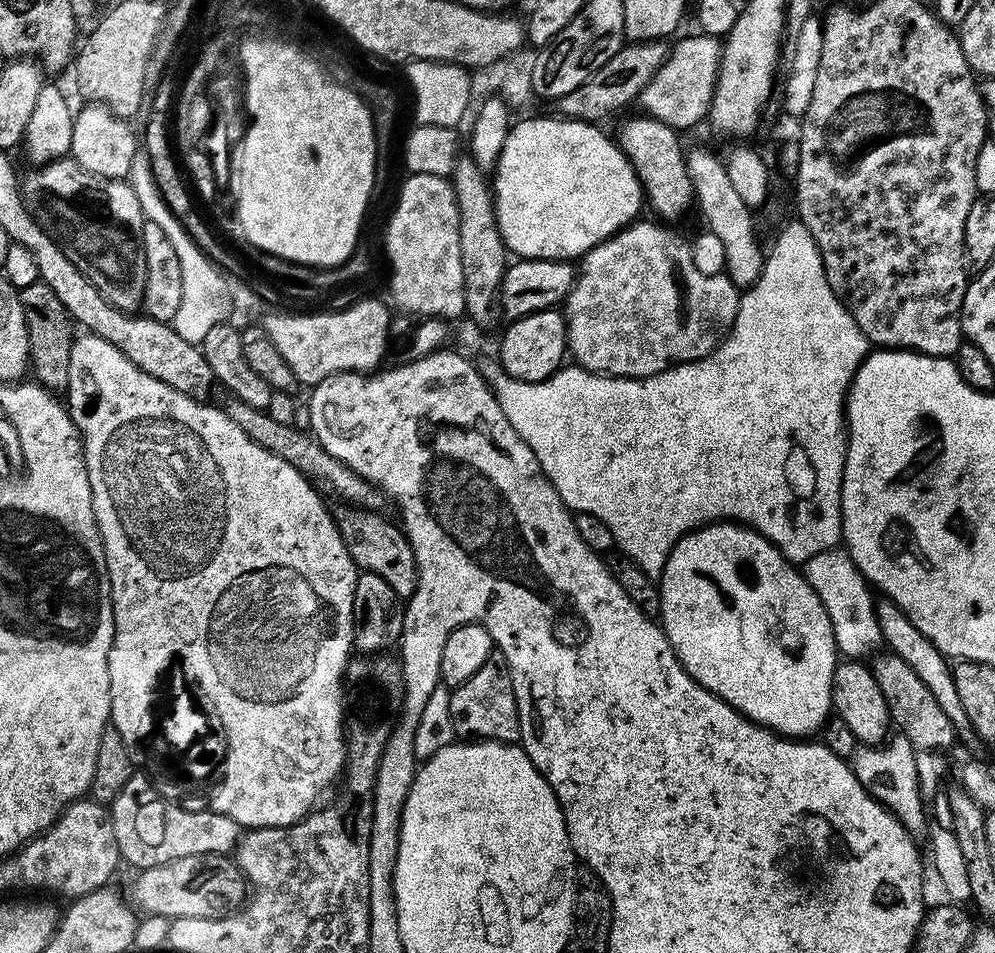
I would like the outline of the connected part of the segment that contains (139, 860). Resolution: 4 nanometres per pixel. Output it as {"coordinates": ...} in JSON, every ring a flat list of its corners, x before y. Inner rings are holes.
{"coordinates":[[133,774,130,782,122,786,122,794,110,805,114,826,114,838,118,842,121,861,133,864,133,869,162,866,174,862,174,858,190,858,190,854,228,854,240,841,242,829,234,818,211,810,195,812,183,808,180,802,173,802,156,795,156,787,143,774]]}

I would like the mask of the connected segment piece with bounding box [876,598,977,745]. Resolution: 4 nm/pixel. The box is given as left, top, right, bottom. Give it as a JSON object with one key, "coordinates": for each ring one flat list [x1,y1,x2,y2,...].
{"coordinates":[[887,598,876,600,876,617,880,627,880,639,886,648,888,644,887,651,893,656,902,658,902,662,906,662,906,666,910,666,910,670,914,670,914,674,922,678,926,690,934,694,938,706,942,706,946,718,950,718,957,737,961,741,965,740,966,743,975,745,976,732,970,726,970,718,966,718,966,710,962,710,962,702,958,698,958,686,954,686,949,657,943,656,938,646,934,646,934,642,926,638,926,634,922,634,922,630,918,630,918,626,914,626,914,622,910,622,910,618,892,600]]}

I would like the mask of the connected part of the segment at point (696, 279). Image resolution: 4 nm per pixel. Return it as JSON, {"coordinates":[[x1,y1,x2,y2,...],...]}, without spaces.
{"coordinates":[[633,222,620,232,615,232,609,240,603,240,598,246,594,246,586,255,579,257,578,275,574,286,570,290,567,300,562,305,566,330,568,331,568,352,579,367,585,368,588,372,596,372,599,376,653,376,667,368,673,368,676,364,685,364,691,360,701,360,704,356,709,356,716,345,728,335,732,329,732,323,736,317,736,312,740,308,741,293,738,291,734,281,726,275,711,276,708,272,703,272,696,265,696,260,692,257,692,252,672,233,667,232,659,223,640,224]]}

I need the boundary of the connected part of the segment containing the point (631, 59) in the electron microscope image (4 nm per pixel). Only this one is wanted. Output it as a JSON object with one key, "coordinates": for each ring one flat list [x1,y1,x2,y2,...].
{"coordinates":[[641,40,628,42,604,66,594,71,576,90,558,100,559,115,569,120,586,120,589,122,604,122,611,112,624,108,635,101,650,78,658,74,670,51,669,45,663,40]]}

